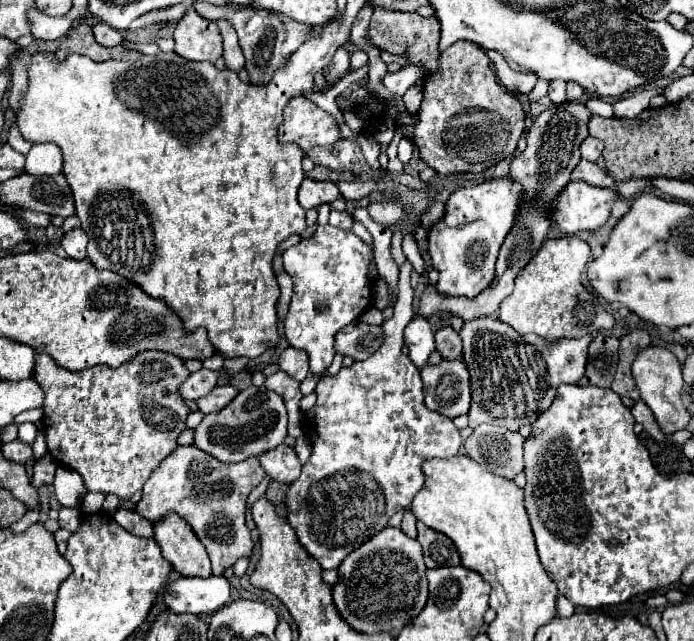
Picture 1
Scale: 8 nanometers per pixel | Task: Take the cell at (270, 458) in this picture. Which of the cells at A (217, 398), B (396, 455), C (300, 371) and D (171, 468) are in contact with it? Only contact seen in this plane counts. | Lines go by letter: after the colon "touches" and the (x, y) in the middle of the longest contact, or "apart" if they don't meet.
A: apart
B: touches (298, 476)
C: apart
D: touches (261, 465)

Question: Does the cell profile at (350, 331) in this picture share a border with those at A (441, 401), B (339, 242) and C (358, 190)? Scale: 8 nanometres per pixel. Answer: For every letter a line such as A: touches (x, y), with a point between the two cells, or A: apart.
A: apart
B: touches (340, 330)
C: apart

